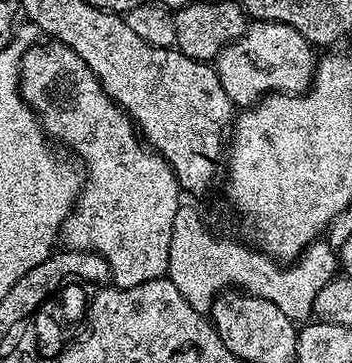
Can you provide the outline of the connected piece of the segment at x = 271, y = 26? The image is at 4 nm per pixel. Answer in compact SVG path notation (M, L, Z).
M254 20L246 28L245 33L239 39L229 44L215 62L215 68L219 75L219 83L223 83L223 91L233 100L234 106L248 107L256 105L262 97L270 93L304 93L313 83L313 70L315 68L314 50L309 41L295 31L295 27L284 25L278 21Z

